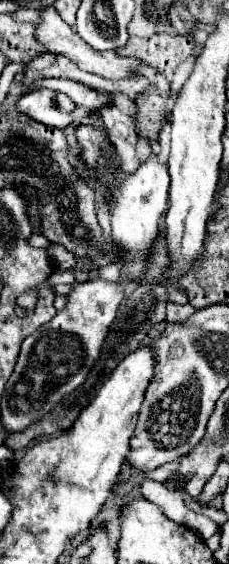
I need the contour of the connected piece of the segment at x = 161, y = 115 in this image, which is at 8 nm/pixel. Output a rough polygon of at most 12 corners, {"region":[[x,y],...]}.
{"region":[[155,85],[137,95],[135,127],[155,143],[169,123],[177,95]]}

